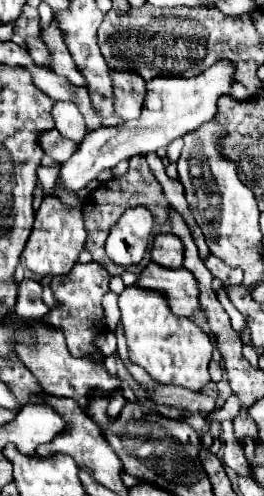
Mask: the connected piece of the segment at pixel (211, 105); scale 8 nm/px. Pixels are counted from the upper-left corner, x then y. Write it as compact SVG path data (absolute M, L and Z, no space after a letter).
M219 61L197 77L155 77L147 83L147 95L143 103L141 117L115 127L101 127L85 135L79 149L73 153L69 161L61 165L57 185L53 187L53 195L57 191L75 193L83 189L89 181L97 179L103 169L113 169L119 161L131 159L139 153L153 153L167 147L173 139L183 137L183 133L195 131L199 125L209 121L217 113L217 99L221 95L229 95L231 83L235 81L235 69L231 61Z

